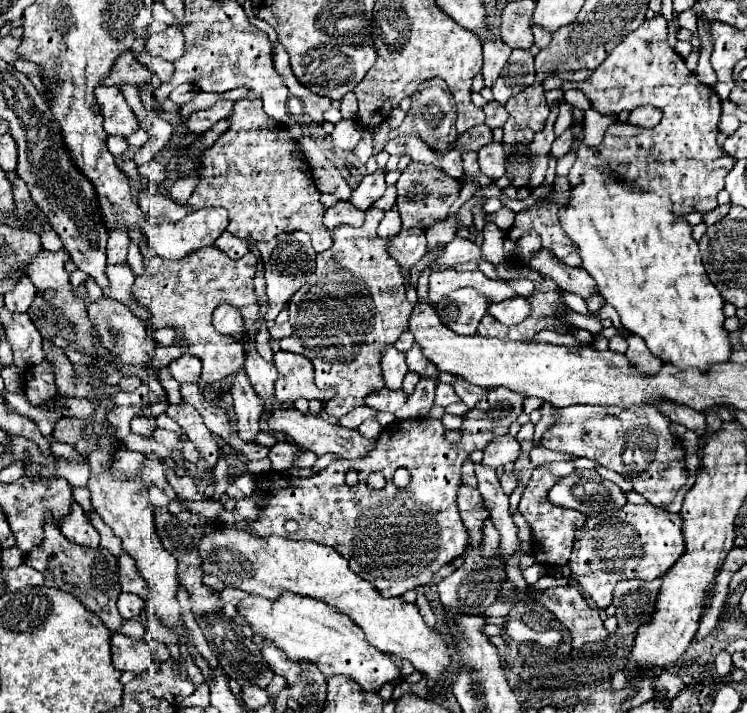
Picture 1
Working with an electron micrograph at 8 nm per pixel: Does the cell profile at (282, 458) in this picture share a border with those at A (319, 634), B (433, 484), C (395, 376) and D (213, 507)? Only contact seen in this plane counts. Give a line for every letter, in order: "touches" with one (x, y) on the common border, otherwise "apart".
A: apart
B: touches (280, 471)
C: apart
D: apart

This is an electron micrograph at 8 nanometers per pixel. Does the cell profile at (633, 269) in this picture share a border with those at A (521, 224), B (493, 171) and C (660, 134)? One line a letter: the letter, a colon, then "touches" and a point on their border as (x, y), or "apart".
A: touches (564, 230)
B: apart
C: touches (632, 186)

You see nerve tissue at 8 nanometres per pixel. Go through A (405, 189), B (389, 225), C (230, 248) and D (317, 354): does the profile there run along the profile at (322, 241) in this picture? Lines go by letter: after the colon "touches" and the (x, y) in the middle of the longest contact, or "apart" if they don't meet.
A: apart
B: apart
C: touches (238, 237)
D: touches (330, 247)

